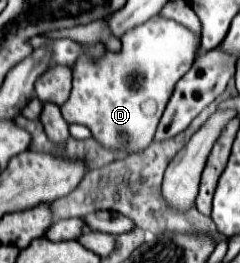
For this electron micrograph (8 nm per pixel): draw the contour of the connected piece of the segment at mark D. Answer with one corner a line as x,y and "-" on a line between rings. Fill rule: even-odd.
153,16
121,38
121,52
107,52
97,62
79,58
73,66
73,90
61,106
67,124
83,124
107,150
137,152
151,144
159,118
181,76
195,60
197,38
181,24

